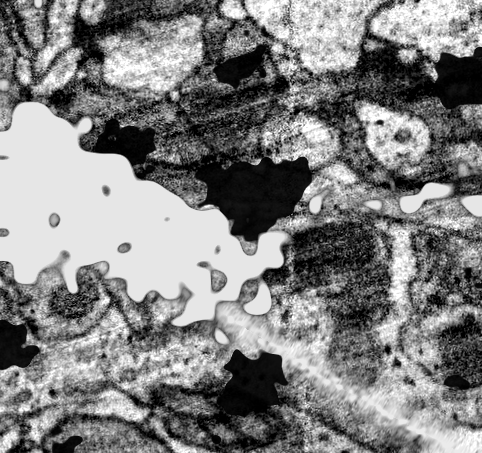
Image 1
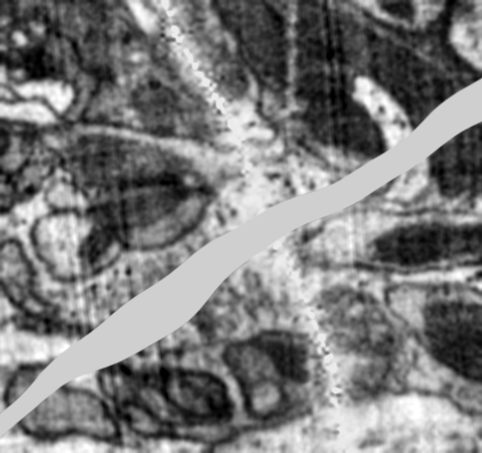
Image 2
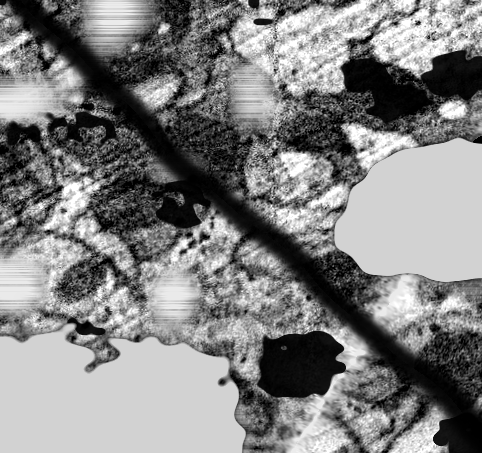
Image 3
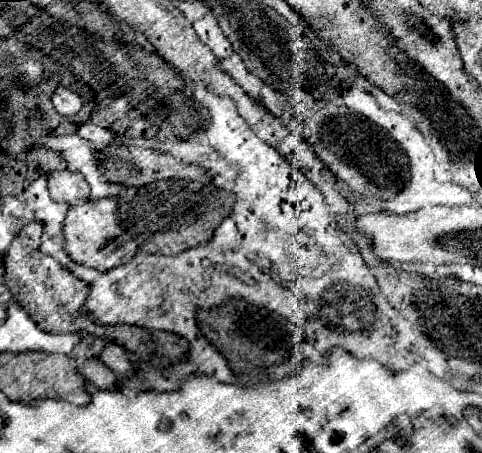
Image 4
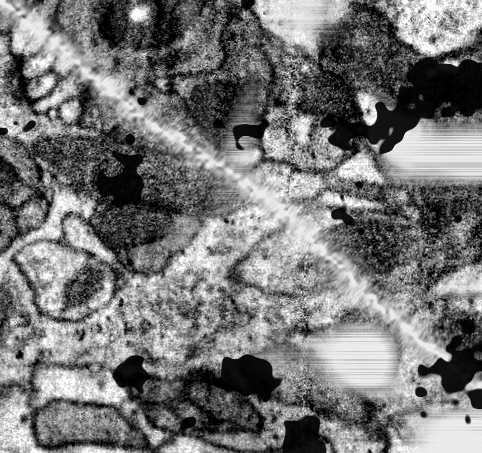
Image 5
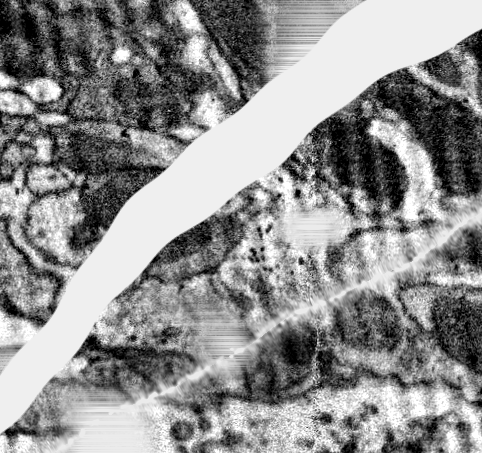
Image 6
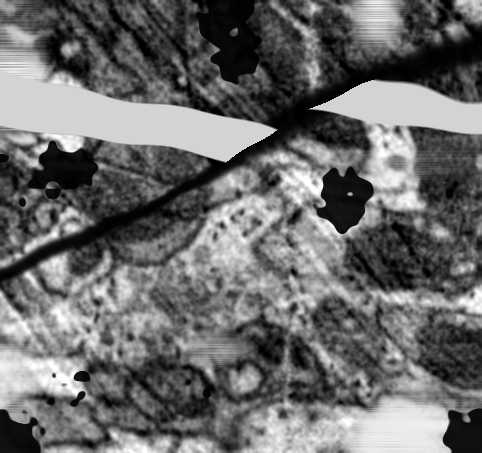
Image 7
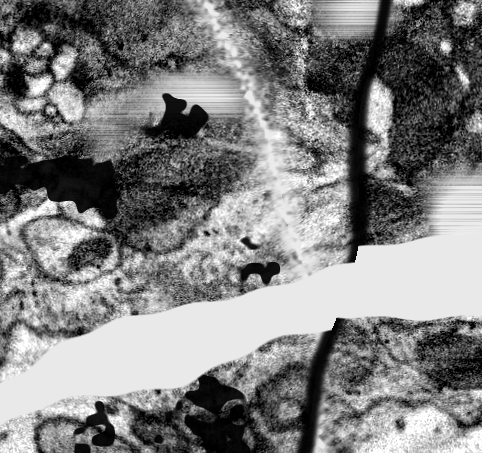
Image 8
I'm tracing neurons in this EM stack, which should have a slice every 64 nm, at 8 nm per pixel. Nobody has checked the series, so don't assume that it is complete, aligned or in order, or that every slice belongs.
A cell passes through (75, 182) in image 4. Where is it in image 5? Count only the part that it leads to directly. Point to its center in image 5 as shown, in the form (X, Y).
(81, 237)

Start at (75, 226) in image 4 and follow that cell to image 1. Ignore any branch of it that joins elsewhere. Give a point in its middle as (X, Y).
(61, 300)

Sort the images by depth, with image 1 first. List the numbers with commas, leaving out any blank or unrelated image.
1, 3, 5, 8, 7, 2, 6, 4

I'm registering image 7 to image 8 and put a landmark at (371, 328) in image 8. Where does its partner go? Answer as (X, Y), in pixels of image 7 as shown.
(375, 321)

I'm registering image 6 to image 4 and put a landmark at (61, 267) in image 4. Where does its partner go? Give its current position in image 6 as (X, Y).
(38, 254)

